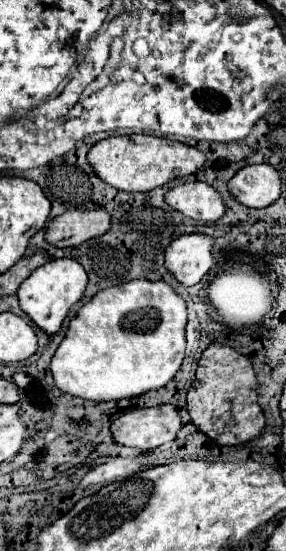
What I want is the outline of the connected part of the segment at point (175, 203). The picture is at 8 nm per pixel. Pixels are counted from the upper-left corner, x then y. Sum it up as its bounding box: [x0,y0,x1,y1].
[166,182,226,222]

